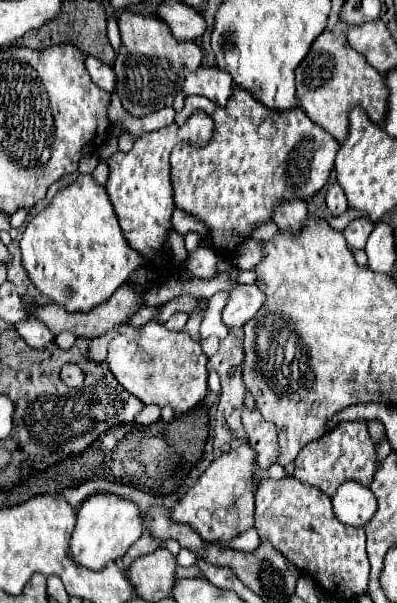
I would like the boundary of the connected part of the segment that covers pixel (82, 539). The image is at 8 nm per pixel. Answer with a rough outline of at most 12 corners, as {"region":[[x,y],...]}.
{"region":[[92,495],[78,509],[70,551],[102,569],[144,531],[132,499]]}

